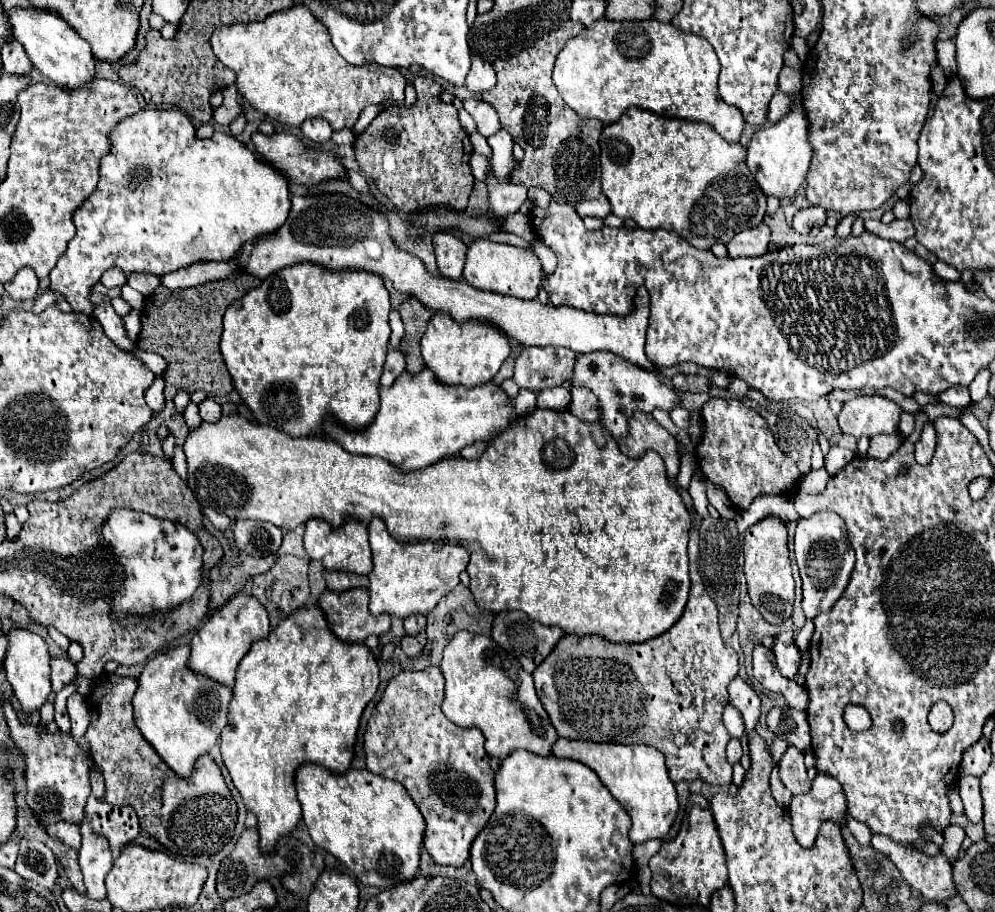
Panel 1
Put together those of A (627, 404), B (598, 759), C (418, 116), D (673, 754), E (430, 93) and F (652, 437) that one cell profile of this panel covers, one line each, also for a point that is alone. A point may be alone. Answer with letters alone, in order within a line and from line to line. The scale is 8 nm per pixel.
A
B
C E
D
F

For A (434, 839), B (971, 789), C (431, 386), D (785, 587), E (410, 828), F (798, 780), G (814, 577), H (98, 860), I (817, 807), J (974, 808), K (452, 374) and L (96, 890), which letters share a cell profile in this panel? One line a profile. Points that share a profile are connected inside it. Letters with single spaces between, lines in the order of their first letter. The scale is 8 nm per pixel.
A
B J
C
D
E
F
G
H L
I
K

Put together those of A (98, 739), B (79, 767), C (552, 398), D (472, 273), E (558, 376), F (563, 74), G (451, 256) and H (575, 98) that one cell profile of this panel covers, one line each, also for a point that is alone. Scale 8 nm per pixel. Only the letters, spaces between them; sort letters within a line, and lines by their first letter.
A
B
C
D
E
F H
G

